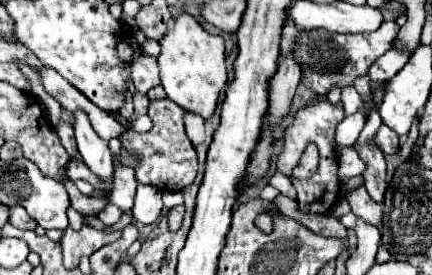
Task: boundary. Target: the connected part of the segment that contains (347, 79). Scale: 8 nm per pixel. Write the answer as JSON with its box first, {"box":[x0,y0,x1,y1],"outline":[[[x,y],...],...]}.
{"box":[292,21,398,97],"outline":[[[394,21],[382,23],[382,27],[374,33],[360,33],[360,35],[342,35],[342,33],[330,33],[330,31],[302,31],[292,47],[294,59],[298,59],[298,65],[302,67],[302,83],[310,87],[316,95],[326,97],[326,93],[332,87],[352,87],[358,77],[364,77],[370,69],[370,65],[384,55],[388,49],[392,49],[398,25]]]}

